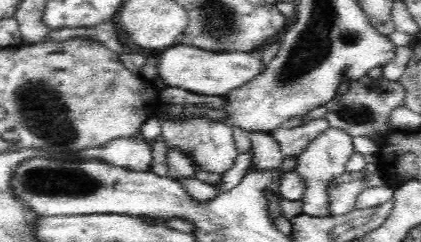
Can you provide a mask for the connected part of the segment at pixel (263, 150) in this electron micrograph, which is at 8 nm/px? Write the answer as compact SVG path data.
M251 134L252 159L248 170L259 174L273 174L283 164L282 154L272 135Z

